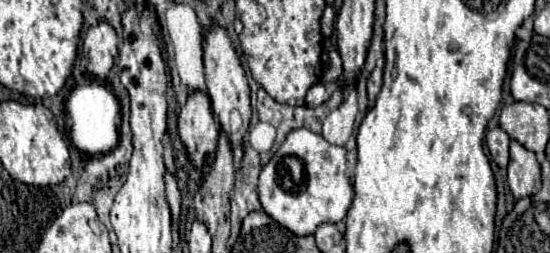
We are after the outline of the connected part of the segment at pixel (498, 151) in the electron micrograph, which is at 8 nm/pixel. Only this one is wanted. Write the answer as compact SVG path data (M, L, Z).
M495 127L495 129L487 131L485 143L487 143L489 155L493 157L493 161L499 167L507 167L507 161L509 161L509 135L501 127Z

